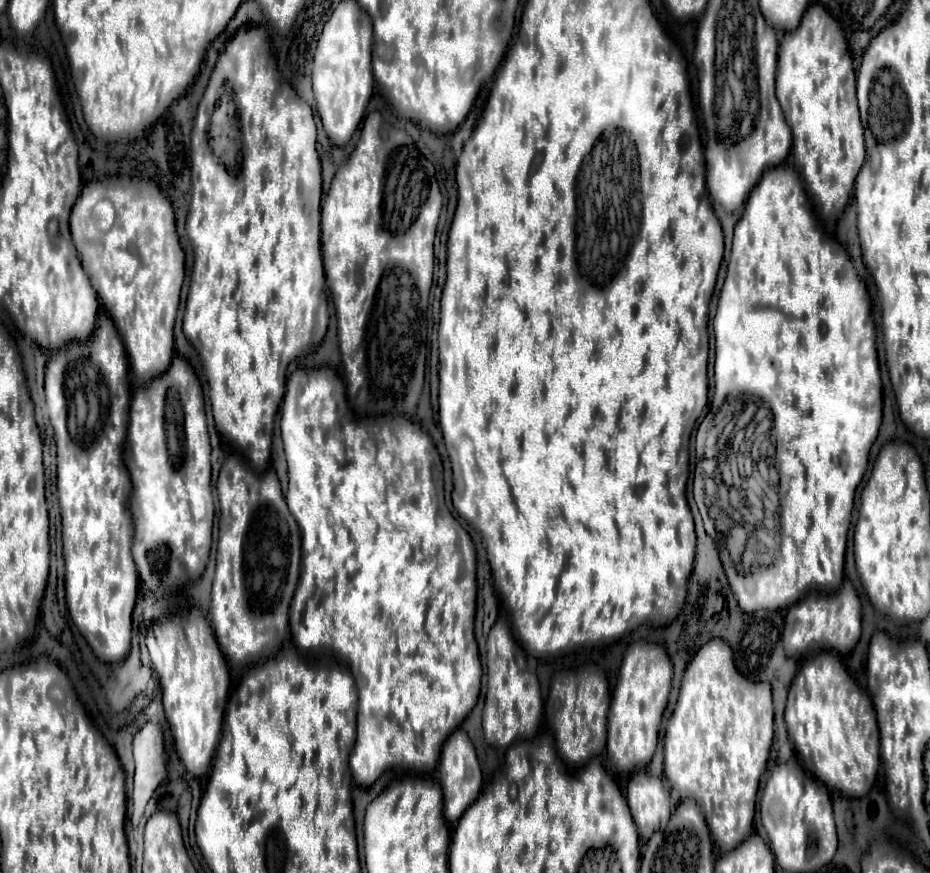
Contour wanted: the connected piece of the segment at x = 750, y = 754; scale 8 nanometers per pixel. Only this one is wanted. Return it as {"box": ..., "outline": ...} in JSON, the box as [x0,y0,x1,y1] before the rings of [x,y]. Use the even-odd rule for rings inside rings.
{"box":[664,637,774,851],"outline":[[[720,637],[710,639],[698,649],[694,659],[688,663],[676,709],[668,721],[664,735],[664,777],[680,797],[690,797],[700,803],[712,839],[720,851],[732,851],[746,839],[752,829],[756,791],[760,775],[766,769],[774,725],[774,701],[770,683],[752,683],[734,665],[732,649]]]}

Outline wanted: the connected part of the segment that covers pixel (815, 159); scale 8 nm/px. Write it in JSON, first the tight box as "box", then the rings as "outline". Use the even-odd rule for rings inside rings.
{"box":[776,3,864,221],"outline":[[[814,3],[800,23],[800,27],[780,41],[778,51],[778,73],[776,73],[776,97],[786,115],[794,135],[794,165],[800,171],[812,199],[818,203],[816,209],[830,221],[836,221],[852,197],[854,179],[864,165],[864,127],[860,121],[856,101],[856,73],[852,55],[844,37],[844,31],[836,19],[820,5]]]}

